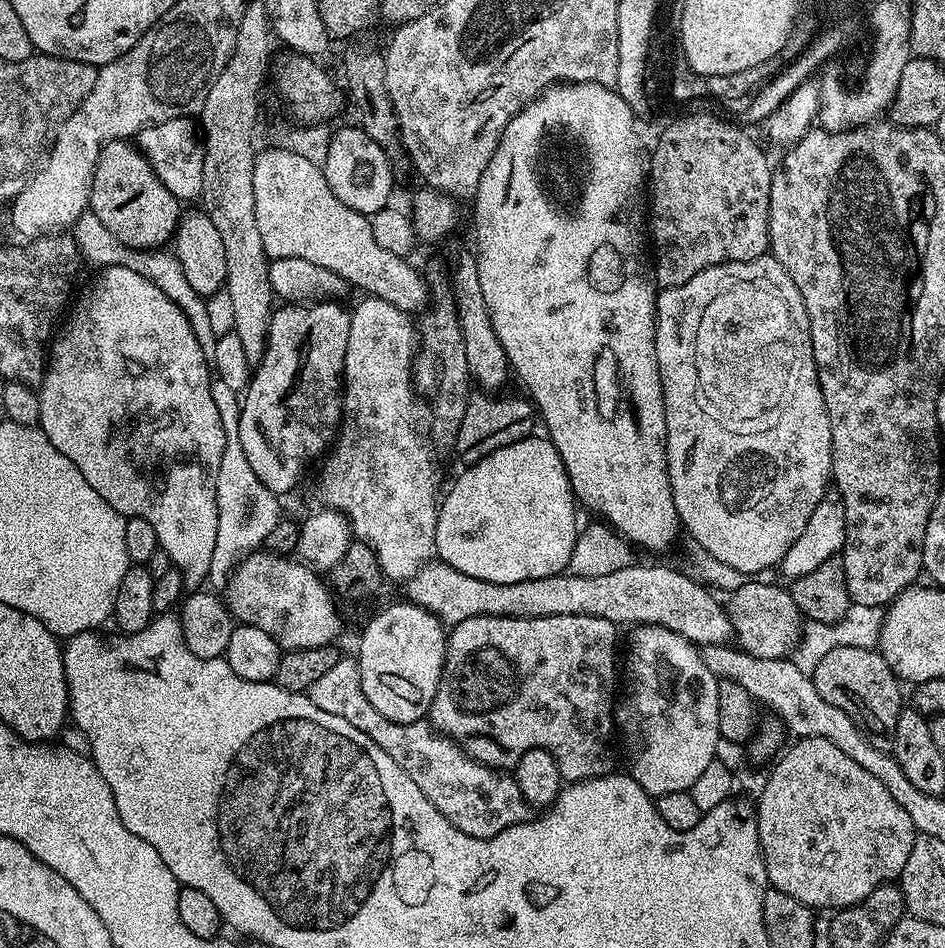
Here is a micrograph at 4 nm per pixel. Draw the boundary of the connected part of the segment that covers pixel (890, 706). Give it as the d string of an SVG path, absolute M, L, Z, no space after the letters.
M838 646L837 649L830 650L811 674L814 686L830 706L850 714L854 726L862 730L862 734L868 739L870 746L878 746L878 750L883 752L892 751L894 742L894 726L898 722L898 714L902 707L900 701L901 681L893 674L892 668L886 662L883 652L876 648L863 648L862 646Z

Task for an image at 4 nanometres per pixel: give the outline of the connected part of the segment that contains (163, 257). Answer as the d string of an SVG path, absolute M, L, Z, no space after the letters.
M85 212L76 219L76 223L72 227L72 237L77 248L80 249L81 257L87 263L89 261L94 264L94 267L126 267L129 270L134 270L136 274L142 274L143 277L154 281L158 288L186 314L191 329L194 331L194 336L198 339L202 356L206 358L209 364L214 362L218 338L213 333L211 323L209 323L206 301L196 290L191 289L190 282L187 281L181 264L178 263L173 253L162 252L166 250L127 248L118 242L110 230L98 220L98 216L91 212Z

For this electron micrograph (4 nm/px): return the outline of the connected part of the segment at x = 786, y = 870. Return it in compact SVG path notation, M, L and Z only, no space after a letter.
M805 736L795 743L771 765L772 773L767 773L758 794L760 800L755 801L758 838L768 883L813 910L849 908L862 902L866 894L874 894L878 886L899 881L918 833L914 822L910 822L910 814L894 802L890 790L886 790L874 774L862 770L854 758L846 758L834 742Z

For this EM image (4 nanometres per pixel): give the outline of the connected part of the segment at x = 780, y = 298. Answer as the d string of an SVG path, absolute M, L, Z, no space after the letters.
M765 254L750 262L730 262L729 264L710 266L706 270L694 274L694 278L690 278L690 282L686 282L682 286L678 286L677 288L665 288L656 297L656 357L658 358L660 377L662 378L662 394L664 395L664 409L666 410L664 453L668 459L670 490L674 494L674 510L678 510L678 518L680 519L683 531L685 533L689 532L689 534L704 547L701 549L703 549L707 555L714 557L718 562L722 562L734 570L738 570L745 574L759 574L759 572L767 568L775 569L777 565L779 565L781 558L786 554L786 550L790 550L790 546L798 538L798 534L802 534L802 530L806 530L806 522L810 522L810 516L814 514L814 510L826 499L827 492L824 491L830 488L830 477L832 474L830 418L826 418L826 402L822 398L822 386L818 382L818 370L814 362L810 322L808 321L806 306L804 305L804 299L798 290L798 286L794 286L792 276L786 274L786 270L779 264L775 256Z

